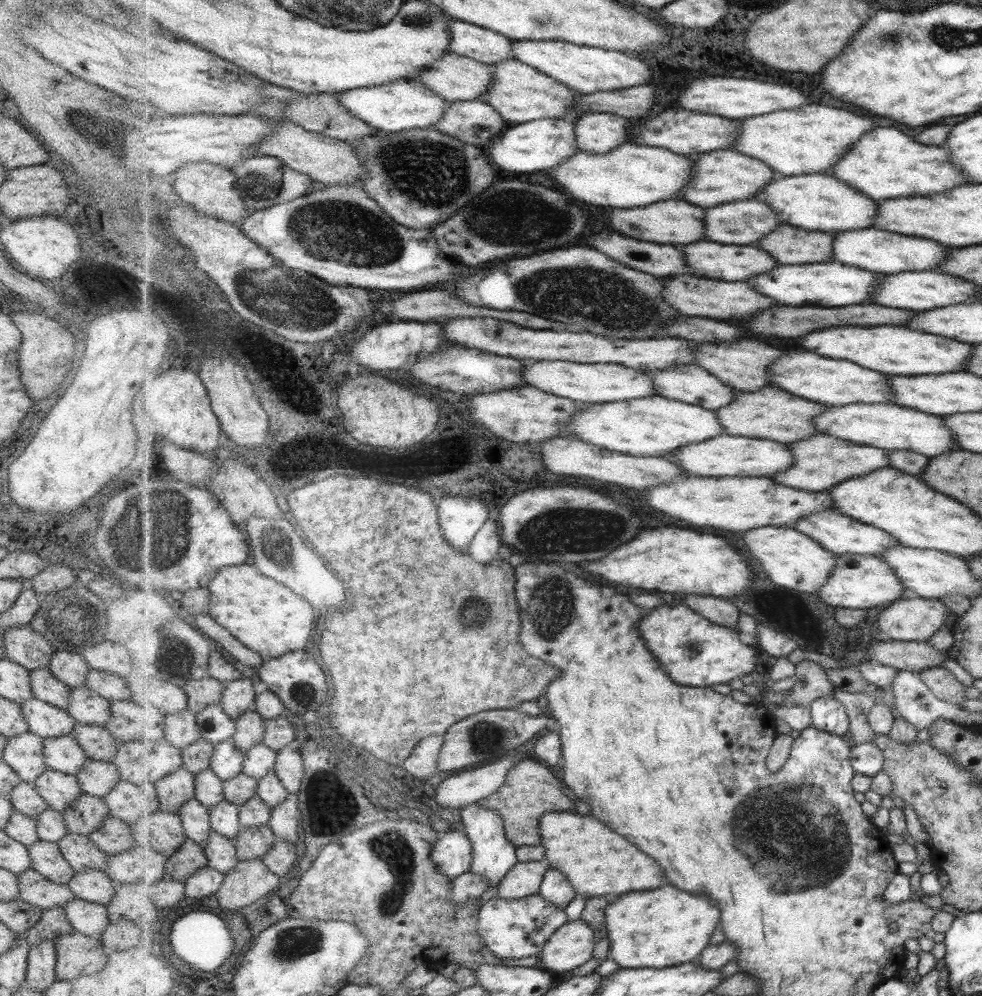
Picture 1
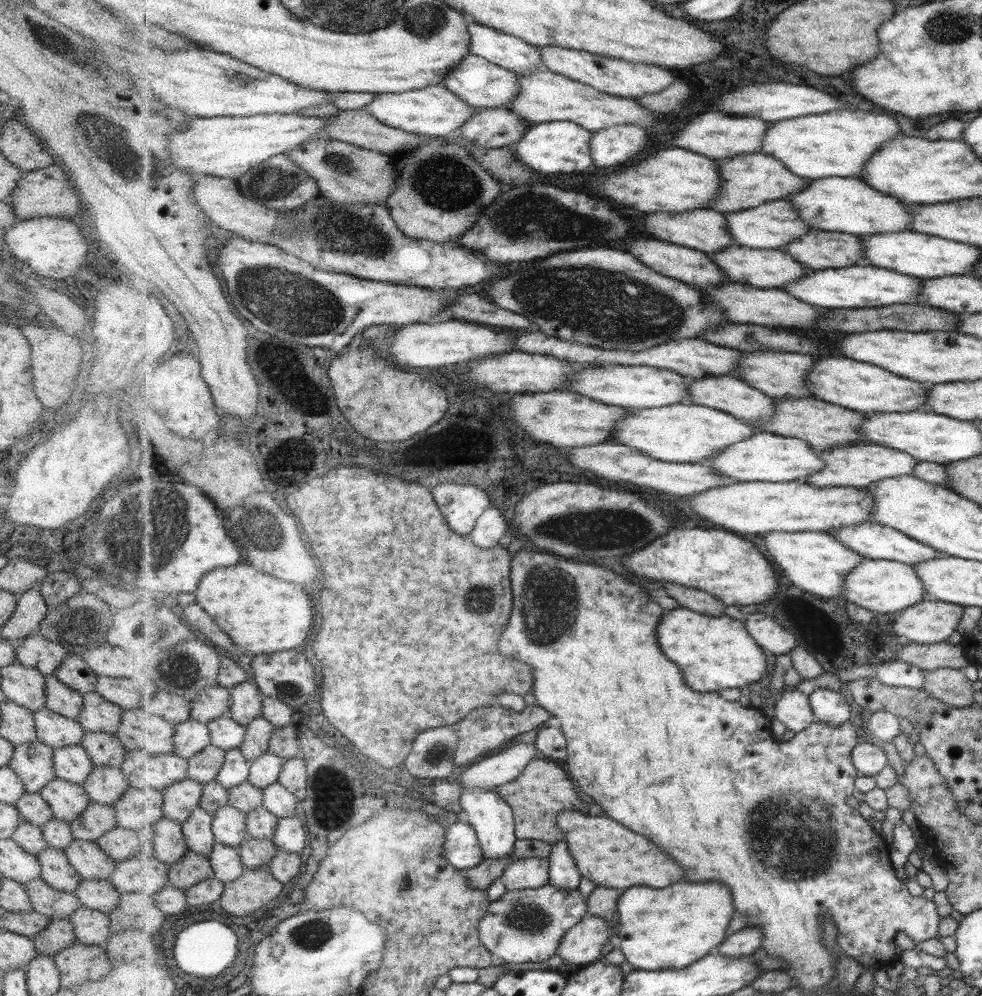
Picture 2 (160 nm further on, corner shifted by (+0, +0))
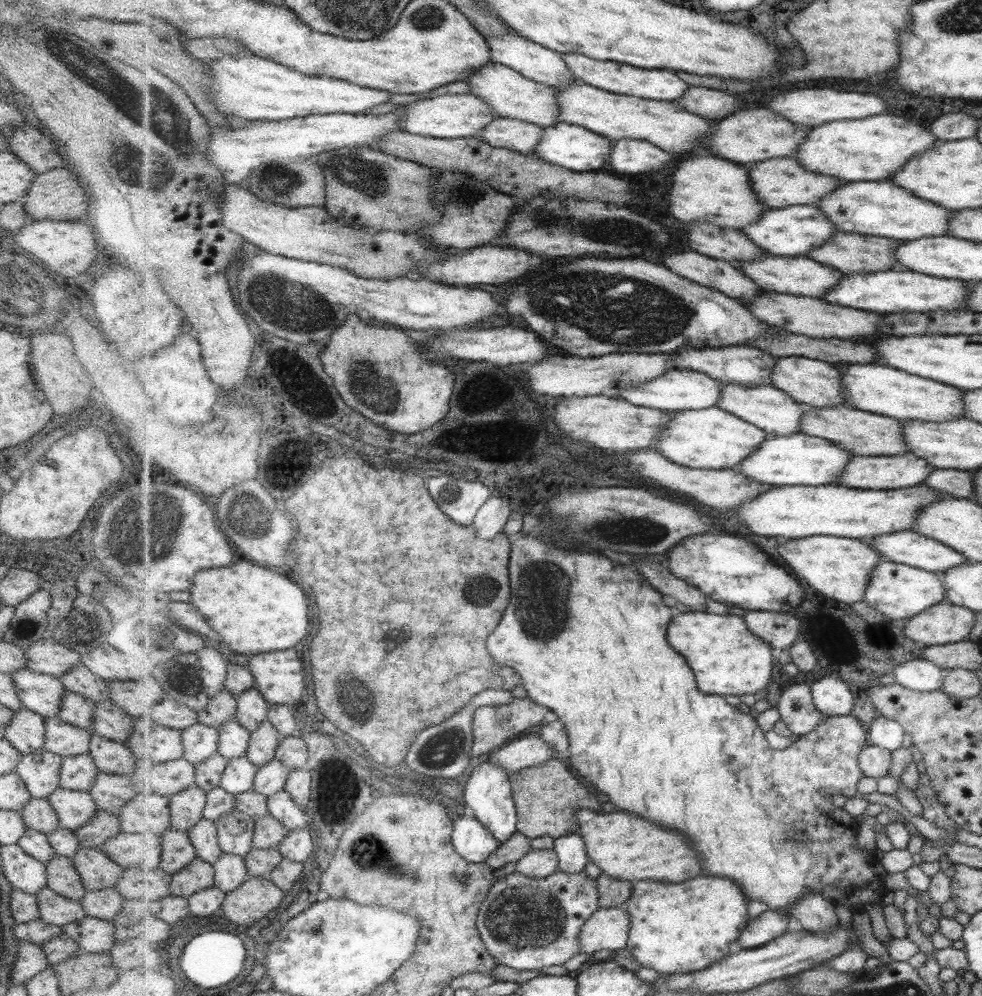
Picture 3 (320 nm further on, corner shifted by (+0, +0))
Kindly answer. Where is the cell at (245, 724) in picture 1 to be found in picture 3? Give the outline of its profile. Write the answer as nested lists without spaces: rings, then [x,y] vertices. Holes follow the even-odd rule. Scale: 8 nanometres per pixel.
[[[266,720],[261,728],[252,733],[248,759],[255,766],[263,768],[276,758],[277,749],[285,738],[286,736],[283,736],[271,721]]]

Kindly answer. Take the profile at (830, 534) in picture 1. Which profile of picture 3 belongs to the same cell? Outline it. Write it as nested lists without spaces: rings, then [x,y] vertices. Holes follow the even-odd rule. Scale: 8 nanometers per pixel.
[[[913,530],[883,535],[867,542],[888,561],[940,575],[966,562],[953,547]]]

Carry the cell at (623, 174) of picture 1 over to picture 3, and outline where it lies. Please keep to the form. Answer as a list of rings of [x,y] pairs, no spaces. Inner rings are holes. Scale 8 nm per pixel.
[[[701,154],[681,158],[672,178],[667,205],[669,213],[681,222],[713,222],[721,228],[743,230],[768,212],[768,206],[760,201],[752,185],[747,168],[719,156]]]

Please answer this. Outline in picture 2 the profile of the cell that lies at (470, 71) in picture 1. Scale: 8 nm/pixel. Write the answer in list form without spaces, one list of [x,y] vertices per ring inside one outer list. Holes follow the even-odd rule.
[[[469,54],[464,61],[456,67],[453,74],[450,74],[443,86],[447,90],[458,94],[465,99],[471,106],[477,109],[481,108],[501,108],[508,107],[512,104],[512,100],[516,100],[516,96],[520,93],[519,88],[520,75],[505,67],[499,66],[497,63],[491,62],[489,59]]]

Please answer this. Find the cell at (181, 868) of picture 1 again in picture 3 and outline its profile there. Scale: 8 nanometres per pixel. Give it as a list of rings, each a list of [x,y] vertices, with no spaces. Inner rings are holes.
[[[197,857],[187,868],[174,875],[172,894],[188,899],[197,892],[215,887],[215,877],[215,867]]]

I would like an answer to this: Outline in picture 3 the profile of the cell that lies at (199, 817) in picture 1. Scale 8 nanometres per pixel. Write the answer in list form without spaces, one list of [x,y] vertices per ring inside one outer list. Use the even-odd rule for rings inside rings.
[[[203,818],[199,824],[193,826],[189,832],[192,843],[196,846],[198,857],[209,864],[220,861],[224,850],[220,847],[218,824]]]

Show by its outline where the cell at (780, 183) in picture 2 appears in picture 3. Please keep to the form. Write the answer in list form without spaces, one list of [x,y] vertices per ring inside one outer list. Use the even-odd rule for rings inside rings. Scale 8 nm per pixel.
[[[795,156],[772,158],[769,161],[744,167],[750,173],[752,185],[760,196],[760,201],[765,203],[769,209],[785,208],[797,204],[817,205],[828,194],[836,192],[842,183],[845,183],[840,178],[807,170],[805,166],[801,166],[801,162],[797,162]]]

